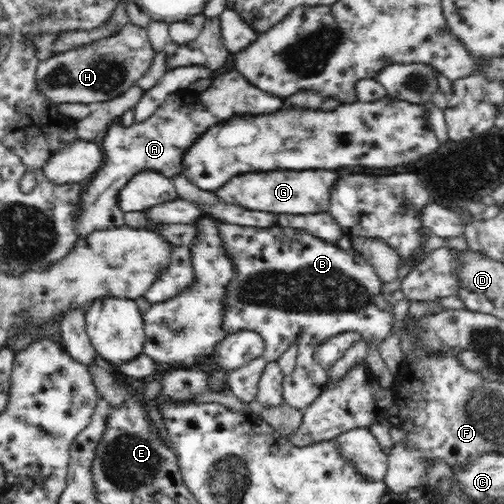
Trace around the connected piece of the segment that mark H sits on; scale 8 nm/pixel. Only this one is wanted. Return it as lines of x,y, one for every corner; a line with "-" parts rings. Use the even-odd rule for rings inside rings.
127,25
115,35
103,38
70,50
55,54
52,58
39,62
36,70
36,91
44,95
50,103
92,105
111,101
129,94
132,84
150,68
155,51
144,28

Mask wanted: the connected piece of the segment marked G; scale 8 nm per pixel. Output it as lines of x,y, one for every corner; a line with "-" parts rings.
282,170
282,172
246,173
232,177
215,193
228,204
250,210
274,214
316,214
327,212
330,206
332,186
338,180
338,172
332,170

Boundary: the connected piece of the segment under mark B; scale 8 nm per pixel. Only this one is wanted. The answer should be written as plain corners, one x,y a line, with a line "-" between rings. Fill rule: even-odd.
224,223
224,230
219,230
219,234
224,234
224,242
228,242
228,250
232,250
232,263
236,262
236,278
230,281
228,285
228,318
224,318
224,326
228,326
228,335
240,332
240,331
252,331
259,334
264,341
264,352
255,358
250,363
244,364
244,366
227,372
227,386
229,390
234,393
234,396
239,399
243,404
250,404
257,398
257,386
259,385
259,378
263,373
264,367
268,362
277,361
281,354
284,354
292,345
296,345
298,349
296,356
296,368
294,372
284,378
283,383
283,404
286,404
294,409
303,409
308,407
310,403
316,400
317,396
326,388
325,383
328,382
329,377
326,376
327,371
324,367
321,367
314,361
314,350
322,344
327,338
342,334
343,332
354,332
361,336
363,341
370,346
376,341
382,342
386,338
392,335
392,329
394,326
394,314
392,313
394,307
394,301
390,298
390,295
386,295
382,290
382,279
378,276
378,273
374,271
374,267
367,262
367,260
361,255
360,252
354,250
352,247
349,249
341,249
337,244
326,242
321,238
316,238
311,234
308,234
304,230
298,230
292,227
282,227
278,224
268,228
256,228
249,226
238,226
233,224

